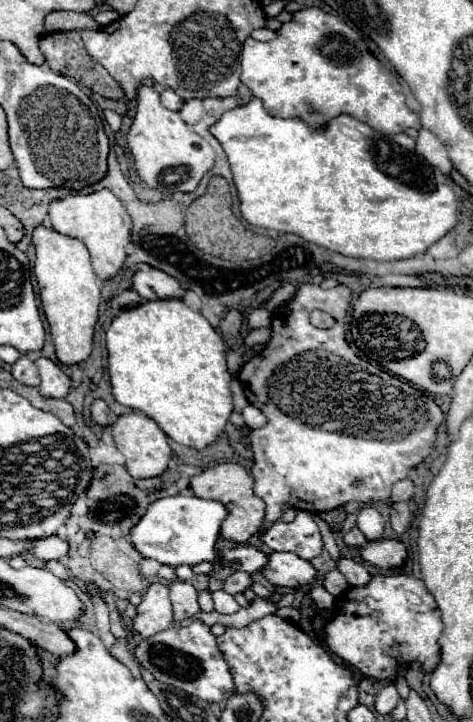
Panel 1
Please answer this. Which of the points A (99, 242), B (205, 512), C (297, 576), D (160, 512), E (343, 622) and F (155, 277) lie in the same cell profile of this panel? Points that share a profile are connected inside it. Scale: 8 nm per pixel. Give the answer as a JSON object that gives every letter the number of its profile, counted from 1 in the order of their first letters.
{"A":1,"B":2,"C":3,"D":2,"E":4,"F":5}

